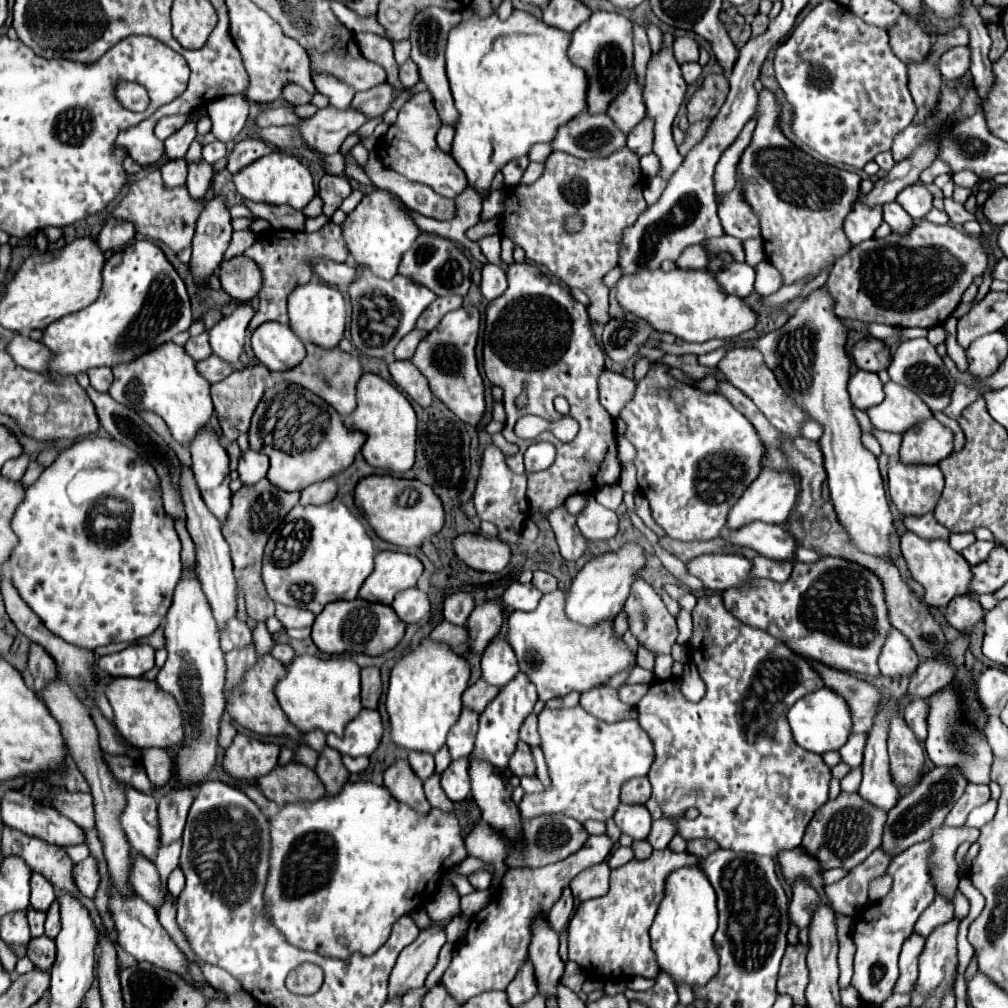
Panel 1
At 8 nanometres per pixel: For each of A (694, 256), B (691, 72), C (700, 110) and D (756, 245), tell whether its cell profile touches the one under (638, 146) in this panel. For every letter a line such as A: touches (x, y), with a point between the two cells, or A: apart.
A: apart
B: apart
C: apart
D: apart

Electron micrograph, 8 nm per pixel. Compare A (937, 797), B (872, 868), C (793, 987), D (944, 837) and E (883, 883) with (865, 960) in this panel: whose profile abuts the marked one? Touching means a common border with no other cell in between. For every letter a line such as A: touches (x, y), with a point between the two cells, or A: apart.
A: touches (910, 846)
B: touches (861, 909)
C: apart
D: touches (928, 867)
E: touches (888, 891)

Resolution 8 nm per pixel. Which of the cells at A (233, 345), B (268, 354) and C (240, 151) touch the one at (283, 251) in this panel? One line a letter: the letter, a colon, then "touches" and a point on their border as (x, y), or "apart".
A: touches (252, 317)
B: touches (268, 321)
C: apart

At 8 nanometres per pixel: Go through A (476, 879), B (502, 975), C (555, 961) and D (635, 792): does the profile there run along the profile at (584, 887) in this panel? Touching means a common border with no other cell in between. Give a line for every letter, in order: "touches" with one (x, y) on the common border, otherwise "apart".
A: apart
B: touches (585, 870)
C: apart
D: apart

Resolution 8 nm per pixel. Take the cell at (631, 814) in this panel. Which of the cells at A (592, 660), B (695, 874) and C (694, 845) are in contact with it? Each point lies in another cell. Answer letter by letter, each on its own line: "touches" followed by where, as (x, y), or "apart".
A: apart
B: apart
C: apart

